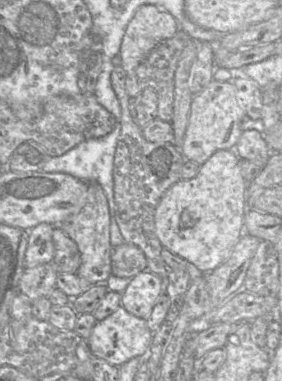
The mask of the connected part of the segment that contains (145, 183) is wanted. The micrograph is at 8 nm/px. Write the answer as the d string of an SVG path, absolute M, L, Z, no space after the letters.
M121 65L113 68L110 79L121 106L121 133L118 137L113 166L116 222L124 241L135 245L144 253L147 270L165 282L170 269L161 256L163 246L155 232L154 213L164 193L181 179L181 169L186 159L180 149L172 143L153 143L144 138L141 128L133 121L129 111L130 97L125 86L126 74Z

